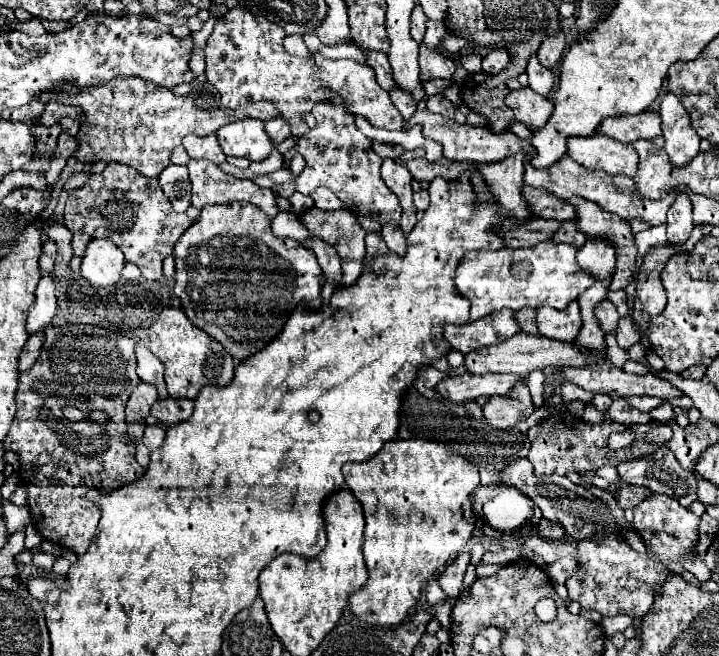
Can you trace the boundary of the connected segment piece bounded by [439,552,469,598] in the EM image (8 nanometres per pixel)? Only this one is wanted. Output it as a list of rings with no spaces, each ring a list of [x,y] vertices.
[[[459,554],[441,574],[439,574],[439,584],[443,588],[443,592],[449,596],[449,598],[457,598],[459,592],[463,590],[463,574],[465,574],[465,568],[469,564],[469,554]]]

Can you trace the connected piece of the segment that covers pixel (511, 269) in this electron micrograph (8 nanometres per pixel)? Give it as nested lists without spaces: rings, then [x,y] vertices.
[[[541,242],[533,248],[501,248],[495,252],[475,250],[467,252],[457,268],[457,290],[471,300],[471,320],[479,320],[501,308],[521,310],[525,306],[541,308],[549,304],[555,310],[565,310],[581,292],[593,284],[593,276],[579,268],[575,260],[577,248],[573,244]]]

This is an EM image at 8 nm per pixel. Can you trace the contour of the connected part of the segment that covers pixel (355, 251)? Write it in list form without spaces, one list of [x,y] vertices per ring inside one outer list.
[[[309,208],[301,214],[301,222],[307,230],[311,230],[315,236],[323,238],[327,244],[331,244],[341,260],[365,260],[365,230],[359,224],[359,220],[355,218],[353,212],[349,210],[319,210],[319,208]]]

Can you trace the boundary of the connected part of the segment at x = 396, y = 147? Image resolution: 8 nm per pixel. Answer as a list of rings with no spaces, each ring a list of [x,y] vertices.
[[[373,142],[373,150],[381,158],[397,158],[405,152],[405,148],[401,144],[383,144],[383,142]]]

